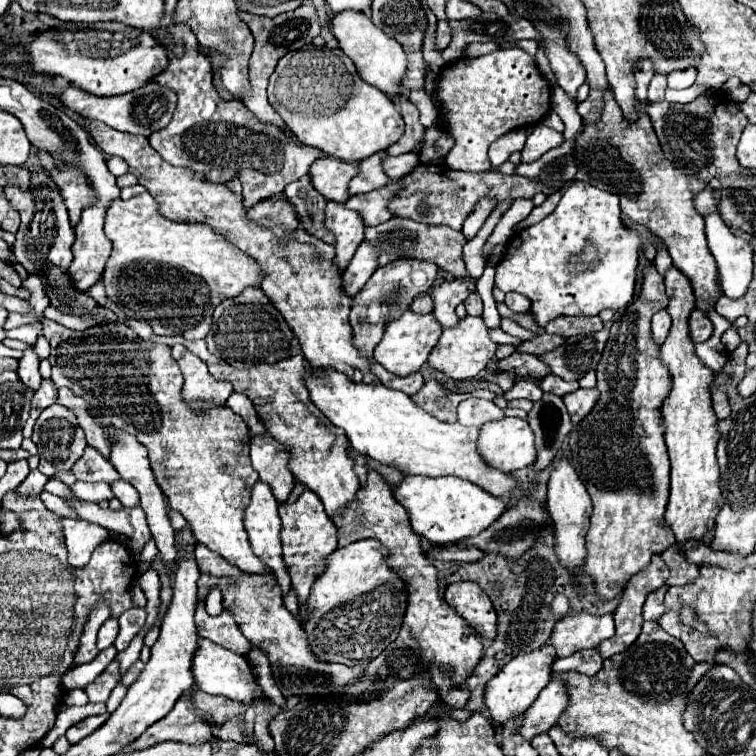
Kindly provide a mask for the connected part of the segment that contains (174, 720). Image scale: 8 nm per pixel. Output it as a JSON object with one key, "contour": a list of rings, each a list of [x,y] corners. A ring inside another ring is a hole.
{"contour":[[[193,688],[177,700],[173,710],[165,718],[161,718],[149,730],[145,730],[145,734],[141,734],[141,738],[137,738],[137,742],[133,742],[127,750],[147,748],[147,746],[153,746],[153,744],[159,744],[159,742],[165,742],[165,740],[175,740],[175,742],[185,742],[185,744],[205,744],[213,738],[213,726],[221,726],[225,720],[235,718],[239,714],[245,714],[245,710],[247,710],[245,702],[231,702],[227,698],[209,696],[209,694]],[[201,712],[211,714],[211,718],[203,720]]]}

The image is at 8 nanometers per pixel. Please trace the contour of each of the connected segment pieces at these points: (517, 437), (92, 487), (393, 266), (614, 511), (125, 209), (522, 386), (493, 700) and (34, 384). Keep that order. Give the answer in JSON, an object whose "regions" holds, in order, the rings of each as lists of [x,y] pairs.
{"regions":[[[[501,418],[483,424],[477,450],[487,464],[505,472],[527,468],[537,460],[535,436],[523,418]]],[[[75,482],[71,486],[71,492],[81,498],[81,500],[89,500],[89,502],[103,502],[103,500],[111,500],[113,492],[111,486],[105,482],[95,482],[95,484],[87,484],[87,482]]],[[[415,258],[395,260],[395,262],[389,262],[387,266],[377,268],[373,272],[369,282],[355,294],[351,316],[349,316],[351,326],[353,326],[353,334],[355,334],[353,344],[357,344],[361,354],[371,358],[373,348],[379,344],[379,340],[383,336],[385,322],[403,314],[411,306],[411,302],[417,294],[429,292],[437,280],[437,272],[439,272],[439,268],[433,262],[415,260]]],[[[655,266],[645,268],[643,274],[645,278],[639,298],[611,322],[609,342],[605,344],[601,362],[597,364],[597,388],[601,398],[589,418],[583,418],[569,434],[573,466],[593,500],[591,526],[587,532],[587,556],[581,570],[591,576],[595,592],[603,600],[617,598],[629,578],[649,564],[651,554],[661,554],[663,548],[673,544],[673,534],[671,530],[665,530],[663,520],[669,498],[669,456],[663,442],[663,426],[659,416],[659,408],[671,388],[671,378],[659,360],[659,346],[655,346],[651,338],[651,316],[653,312],[667,308],[669,298],[665,294],[663,276],[659,276]]],[[[145,192],[145,194],[139,194],[139,196],[133,196],[131,200],[115,200],[111,202],[109,210],[107,210],[107,238],[113,242],[113,252],[111,252],[111,258],[105,266],[105,288],[107,288],[107,294],[109,298],[123,308],[123,312],[127,316],[141,316],[141,320],[145,320],[155,334],[161,334],[161,336],[183,336],[185,340],[197,340],[197,338],[205,338],[213,326],[213,310],[225,300],[225,298],[235,298],[237,294],[241,294],[245,288],[261,288],[261,282],[265,278],[265,272],[261,270],[259,262],[253,260],[253,258],[247,258],[249,254],[245,254],[243,250],[237,250],[233,244],[225,242],[219,234],[215,234],[209,226],[205,226],[203,222],[173,222],[169,218],[165,218],[161,212],[159,212],[159,206],[157,206],[157,200]]],[[[521,378],[513,384],[511,390],[505,392],[505,398],[507,400],[513,400],[513,398],[529,398],[529,400],[539,400],[543,396],[543,390],[539,388],[539,384],[535,380],[529,380],[529,378]]],[[[545,644],[537,650],[531,650],[529,654],[517,654],[517,658],[513,658],[505,668],[501,668],[497,676],[493,676],[493,682],[487,682],[485,704],[495,726],[501,726],[505,718],[513,718],[515,714],[525,712],[535,702],[539,692],[551,682],[551,666],[555,660],[557,656],[553,654],[553,646]]],[[[33,348],[23,350],[23,358],[19,360],[19,368],[17,368],[19,378],[25,382],[25,386],[37,390],[41,384],[41,374],[39,374],[39,356],[35,354]]]]}

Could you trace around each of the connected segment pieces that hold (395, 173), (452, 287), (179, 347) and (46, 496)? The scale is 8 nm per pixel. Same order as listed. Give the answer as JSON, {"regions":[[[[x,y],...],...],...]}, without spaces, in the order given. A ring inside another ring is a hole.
{"regions":[[[[415,152],[401,154],[401,156],[387,156],[383,160],[383,168],[391,180],[399,180],[407,176],[409,172],[413,172],[413,168],[417,168],[417,164],[419,164],[419,156]]],[[[443,280],[429,292],[433,300],[433,316],[437,316],[437,322],[443,330],[449,326],[457,326],[459,316],[455,314],[455,306],[461,304],[461,280]]],[[[175,344],[171,350],[173,350],[173,358],[177,360],[177,364],[181,366],[181,372],[185,376],[183,398],[189,404],[193,404],[197,400],[211,400],[217,404],[225,404],[225,400],[233,392],[233,386],[213,378],[209,374],[207,366],[197,356],[189,354],[183,344]]],[[[43,491],[40,498],[48,510],[57,513],[58,516],[67,516],[69,518],[78,519],[76,512],[58,496]]]]}

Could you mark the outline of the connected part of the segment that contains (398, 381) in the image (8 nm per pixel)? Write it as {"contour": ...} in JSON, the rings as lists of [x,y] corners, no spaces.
{"contour":[[[373,364],[373,372],[377,372],[379,380],[387,386],[387,388],[395,388],[395,390],[401,390],[409,396],[413,396],[421,386],[423,386],[423,374],[417,372],[417,374],[409,374],[409,376],[397,376],[397,374],[389,374],[389,370],[385,370],[381,364]]]}

